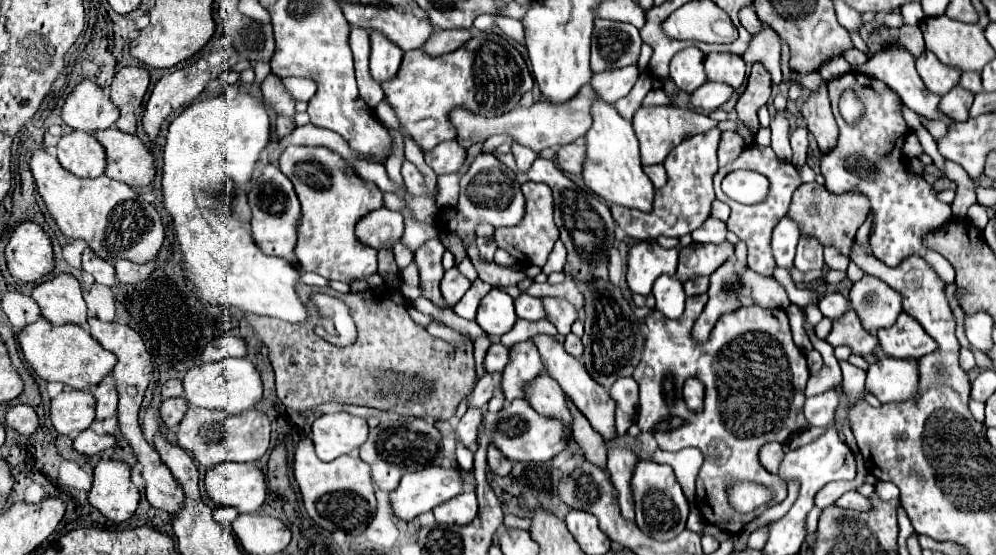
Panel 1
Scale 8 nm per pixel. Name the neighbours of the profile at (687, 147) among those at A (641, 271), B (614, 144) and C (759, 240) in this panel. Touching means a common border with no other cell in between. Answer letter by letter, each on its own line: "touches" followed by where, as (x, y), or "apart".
A: touches (646, 240)
B: touches (635, 208)
C: touches (713, 184)

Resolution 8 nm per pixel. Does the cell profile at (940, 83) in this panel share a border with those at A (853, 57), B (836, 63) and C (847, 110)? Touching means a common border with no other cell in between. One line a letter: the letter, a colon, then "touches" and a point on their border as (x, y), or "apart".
A: apart
B: apart
C: apart

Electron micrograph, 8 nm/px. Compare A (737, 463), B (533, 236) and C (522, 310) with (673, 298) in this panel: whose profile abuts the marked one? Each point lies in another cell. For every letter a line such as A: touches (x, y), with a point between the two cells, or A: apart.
A: touches (673, 318)
B: apart
C: apart

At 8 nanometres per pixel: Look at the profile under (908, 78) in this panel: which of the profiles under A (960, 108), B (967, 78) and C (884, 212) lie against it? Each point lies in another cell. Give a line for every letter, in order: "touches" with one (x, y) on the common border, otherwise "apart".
A: touches (942, 113)
B: apart
C: touches (882, 82)

